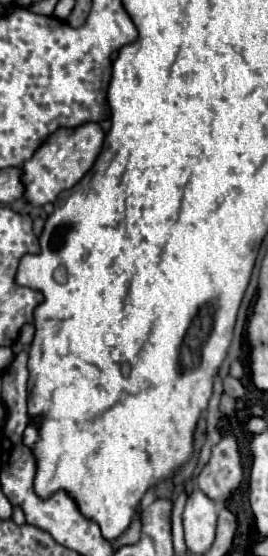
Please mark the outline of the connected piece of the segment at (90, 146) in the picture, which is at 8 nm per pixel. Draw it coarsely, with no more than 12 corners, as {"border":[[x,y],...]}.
{"border":[[99,124],[57,130],[21,166],[23,200],[55,202],[101,152]]}

